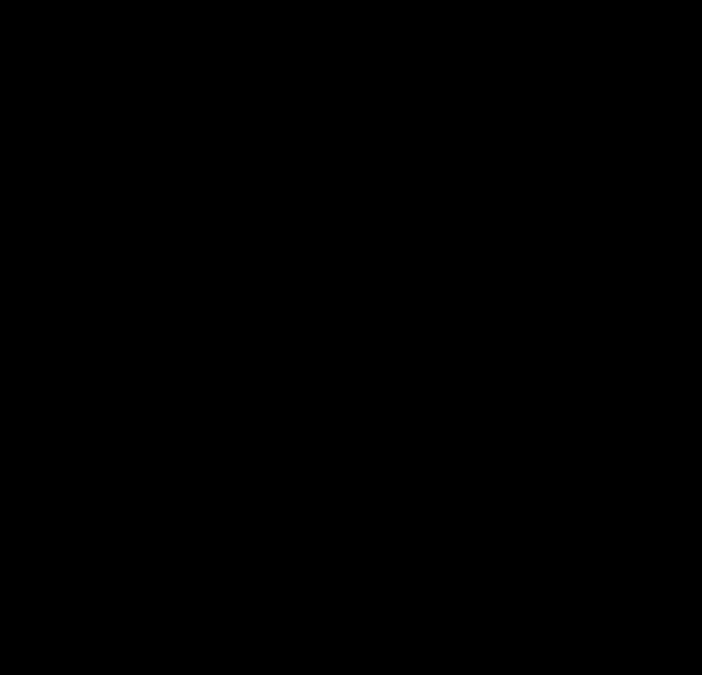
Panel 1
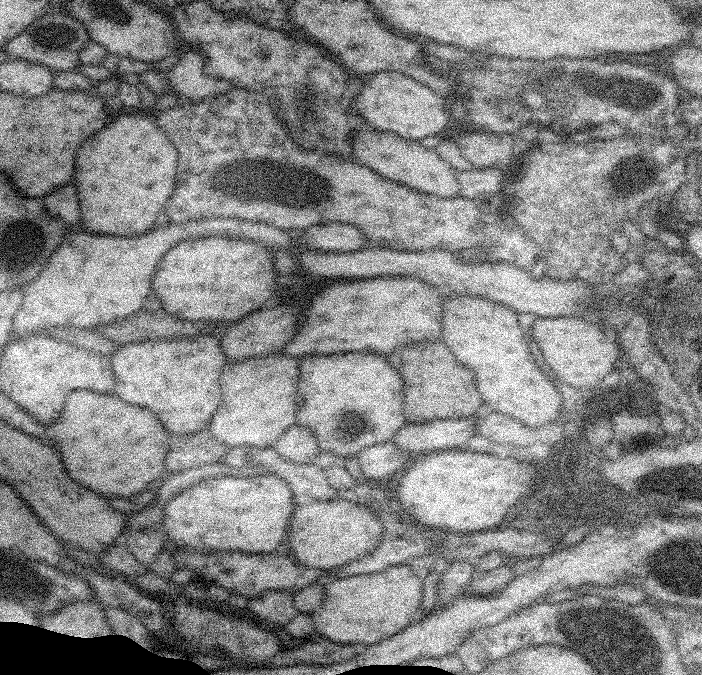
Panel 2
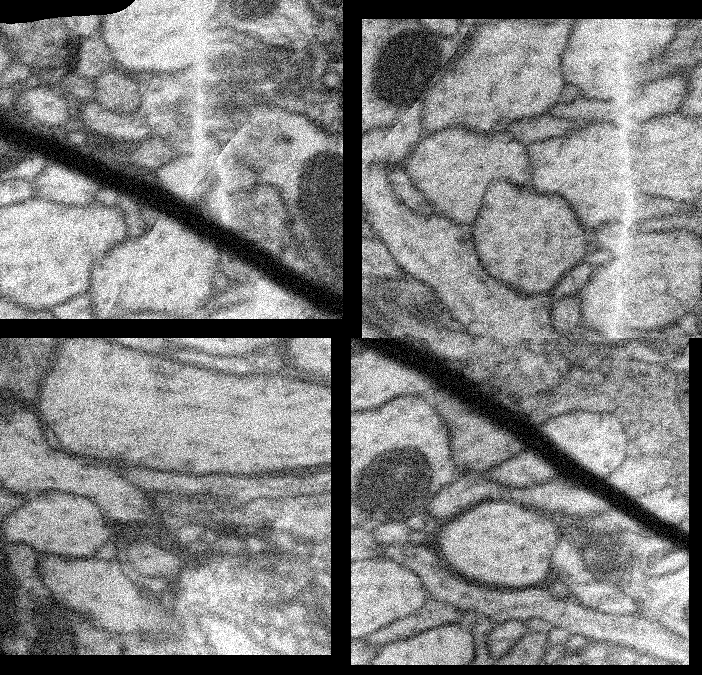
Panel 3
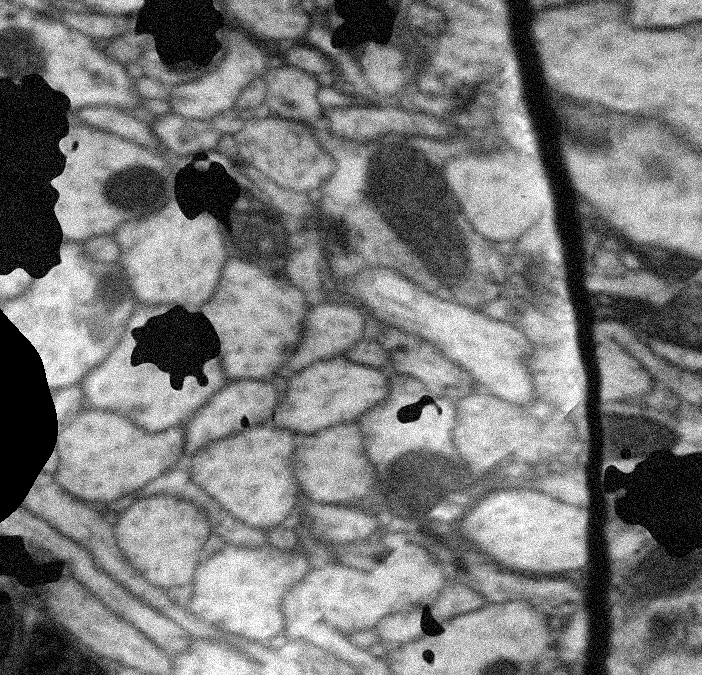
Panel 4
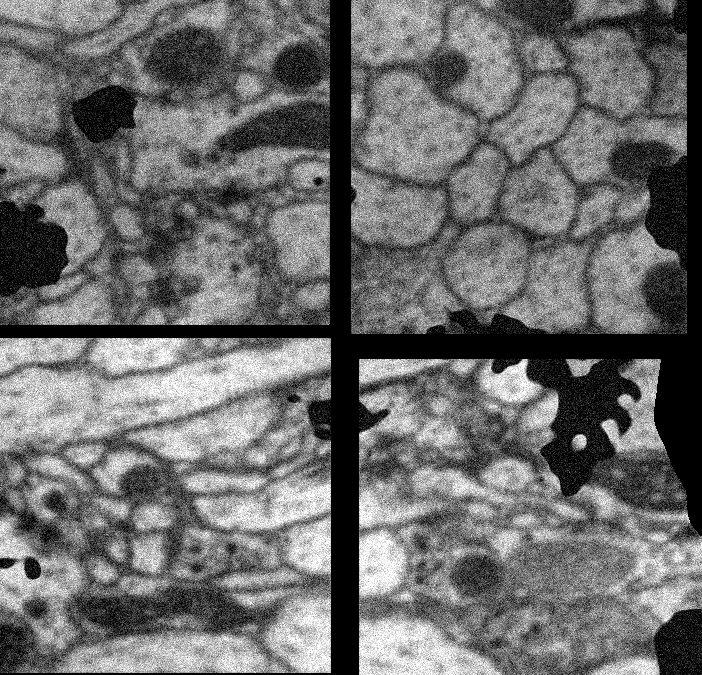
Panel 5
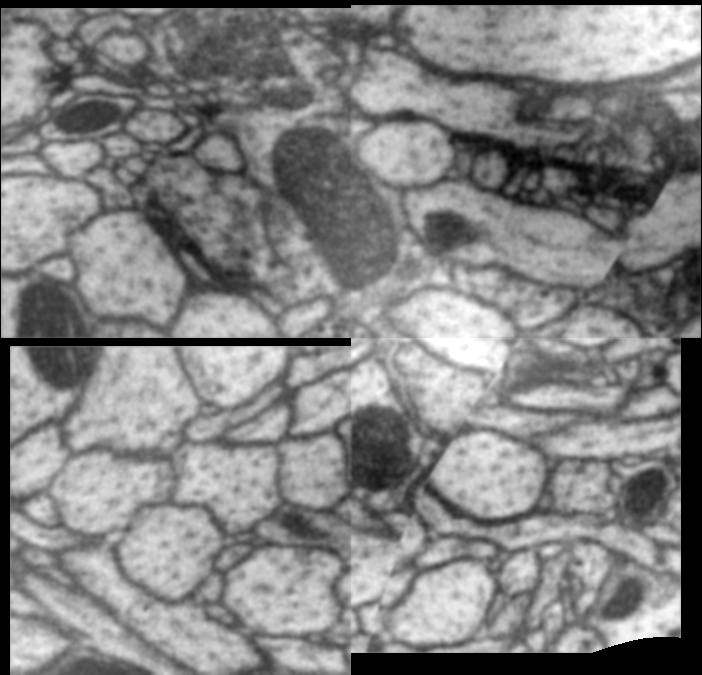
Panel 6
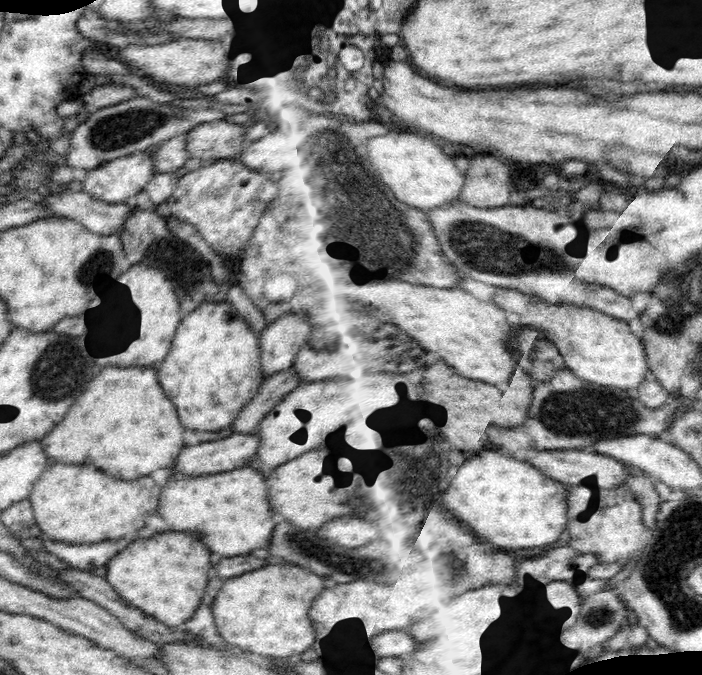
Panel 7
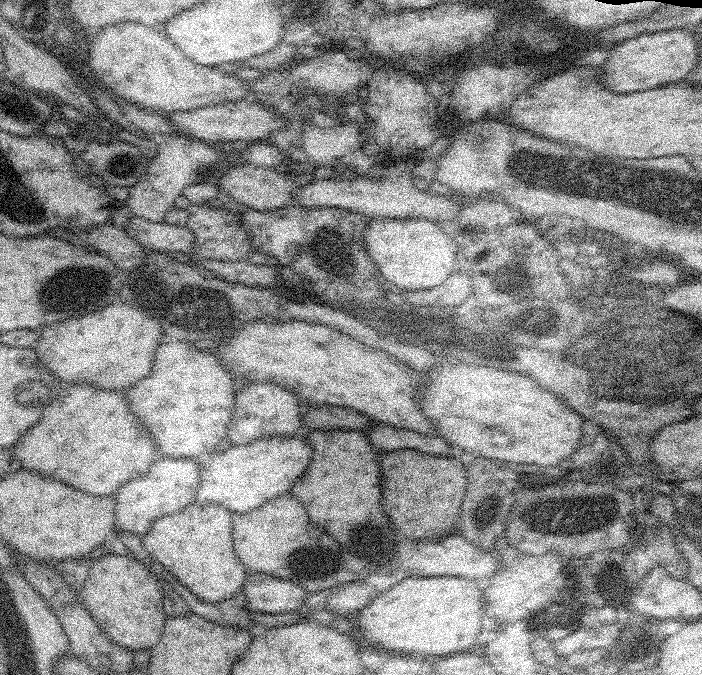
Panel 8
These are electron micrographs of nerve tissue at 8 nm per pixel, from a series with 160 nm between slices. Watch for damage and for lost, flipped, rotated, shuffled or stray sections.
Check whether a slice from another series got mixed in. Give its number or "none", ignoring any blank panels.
none

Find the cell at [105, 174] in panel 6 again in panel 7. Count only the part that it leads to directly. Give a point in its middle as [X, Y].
[145, 238]

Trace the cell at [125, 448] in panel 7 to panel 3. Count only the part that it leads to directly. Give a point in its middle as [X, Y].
[514, 70]

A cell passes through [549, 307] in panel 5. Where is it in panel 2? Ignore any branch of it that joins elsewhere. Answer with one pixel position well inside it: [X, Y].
[229, 512]

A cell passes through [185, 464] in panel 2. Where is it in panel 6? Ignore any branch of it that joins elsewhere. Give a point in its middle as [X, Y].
[289, 525]

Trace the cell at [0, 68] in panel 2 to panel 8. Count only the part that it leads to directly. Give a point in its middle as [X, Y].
[183, 160]

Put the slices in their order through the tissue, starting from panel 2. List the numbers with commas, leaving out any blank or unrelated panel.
2, 3, 6, 7, 4, 8, 5

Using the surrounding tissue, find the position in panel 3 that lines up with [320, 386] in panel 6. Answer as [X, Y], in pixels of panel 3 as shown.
[695, 75]

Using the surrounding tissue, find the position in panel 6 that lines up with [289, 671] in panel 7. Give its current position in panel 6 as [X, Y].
[301, 655]

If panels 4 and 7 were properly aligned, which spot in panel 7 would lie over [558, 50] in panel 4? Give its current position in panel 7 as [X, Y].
[502, 39]

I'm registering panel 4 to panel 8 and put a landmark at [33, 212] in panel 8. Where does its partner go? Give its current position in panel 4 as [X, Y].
[81, 111]

